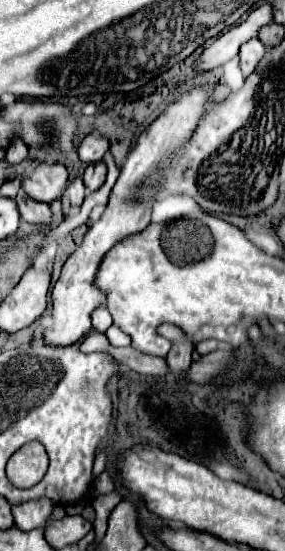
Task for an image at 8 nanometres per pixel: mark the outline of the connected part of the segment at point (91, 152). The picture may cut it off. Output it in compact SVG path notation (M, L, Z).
M87 135L79 145L79 159L83 163L97 163L103 159L103 155L109 151L109 139L103 135Z

